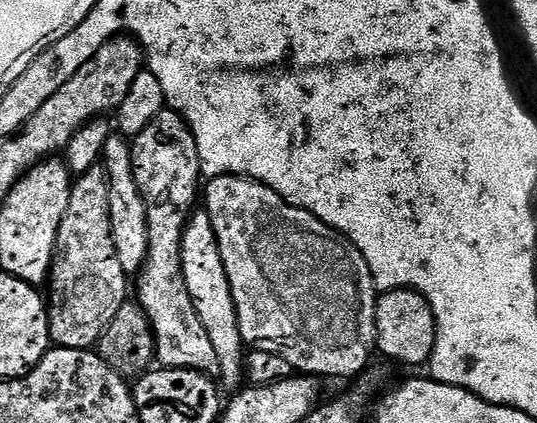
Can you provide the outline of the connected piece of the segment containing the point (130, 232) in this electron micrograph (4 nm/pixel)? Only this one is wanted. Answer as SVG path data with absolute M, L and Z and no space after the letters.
M112 134L105 142L100 162L101 165L104 164L102 172L109 184L109 218L116 256L120 261L121 270L128 276L134 276L149 257L149 222L145 199L139 193L135 182L134 154L127 143L129 144L129 141L123 135Z

